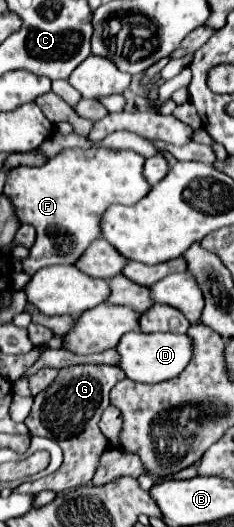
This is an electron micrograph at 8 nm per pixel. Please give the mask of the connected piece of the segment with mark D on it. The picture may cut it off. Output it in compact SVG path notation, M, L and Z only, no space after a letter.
M132 331L126 333L118 343L120 353L120 367L124 369L126 377L140 383L160 383L178 377L186 365L190 363L194 349L194 341L188 335L176 335L176 333L142 333Z

